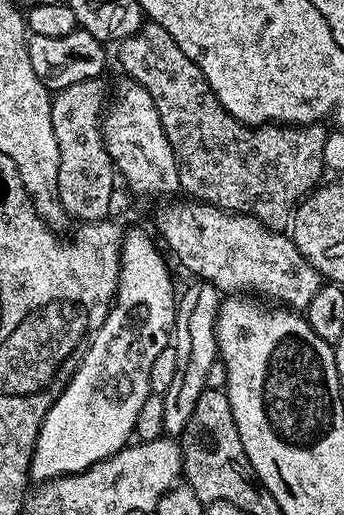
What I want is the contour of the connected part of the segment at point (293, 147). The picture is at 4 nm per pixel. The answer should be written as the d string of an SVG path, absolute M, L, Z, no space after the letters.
M146 23L141 31L134 32L132 36L120 41L118 48L121 49L118 50L117 56L121 59L126 74L134 76L133 80L147 90L147 94L158 108L159 122L177 159L180 184L189 184L189 188L193 188L193 194L201 192L201 201L204 196L209 196L205 202L207 204L212 204L214 200L221 200L221 206L233 204L233 212L238 211L244 202L252 202L247 208L249 214L257 216L269 228L284 229L298 203L318 187L322 179L321 171L326 171L322 156L322 137L304 136L301 133L304 131L301 130L280 132L277 129L280 127L277 126L257 126L251 130L250 125L236 120L221 105L199 66L195 66L195 62L191 62L191 58L187 58L187 54L179 50L167 30L155 23Z

